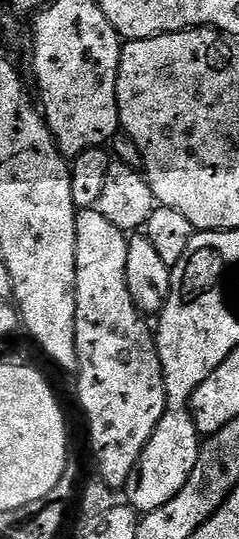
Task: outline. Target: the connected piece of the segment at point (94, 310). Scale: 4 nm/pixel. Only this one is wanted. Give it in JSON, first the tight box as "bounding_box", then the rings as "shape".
{"bounding_box":[74,208,166,492],"shape":[[[96,208],[78,210],[74,220],[78,402],[90,425],[97,477],[118,492],[166,411],[164,376],[155,331],[128,292],[127,231],[116,228]]]}

